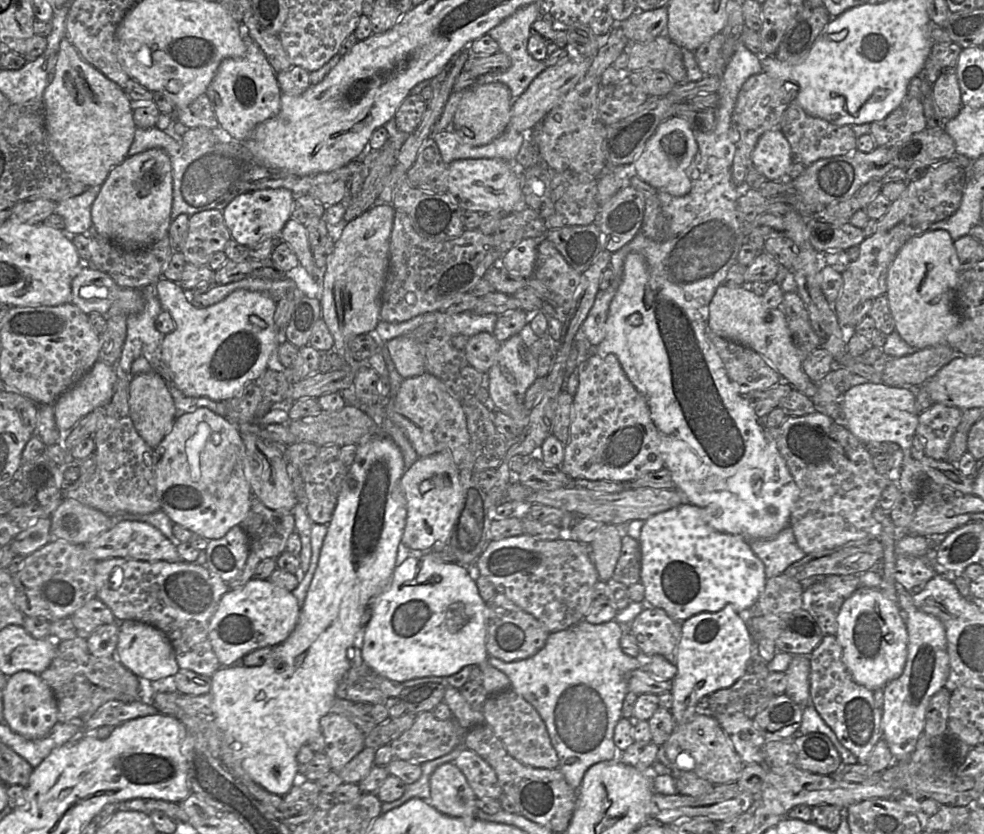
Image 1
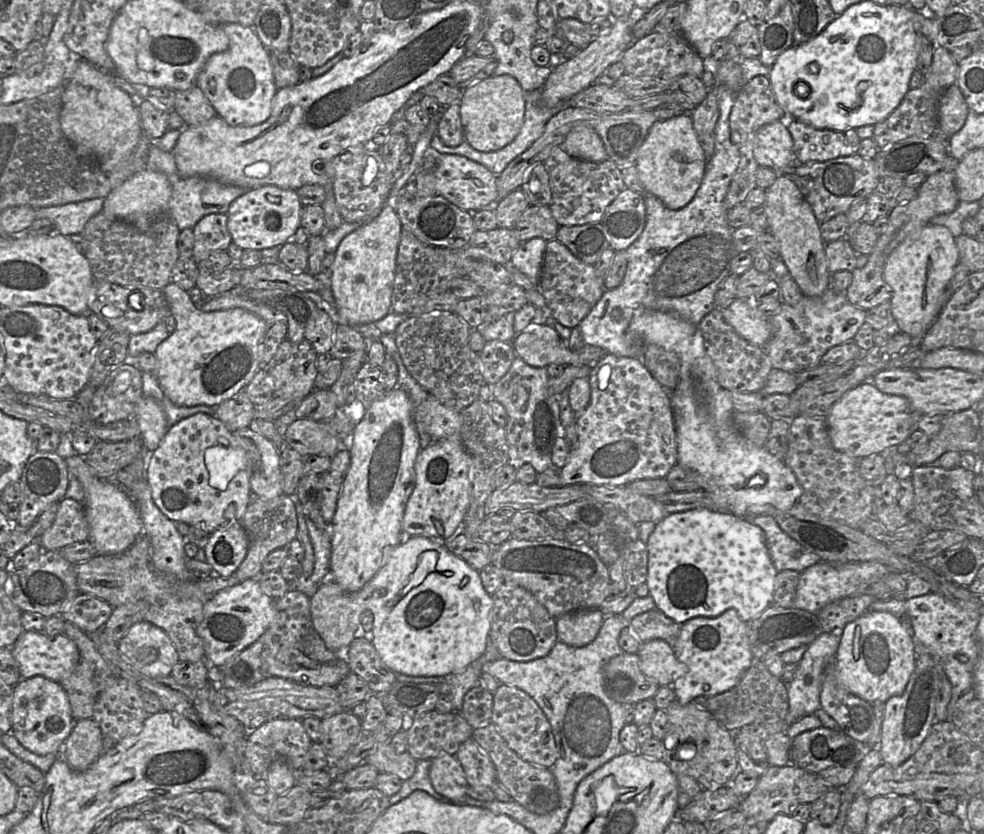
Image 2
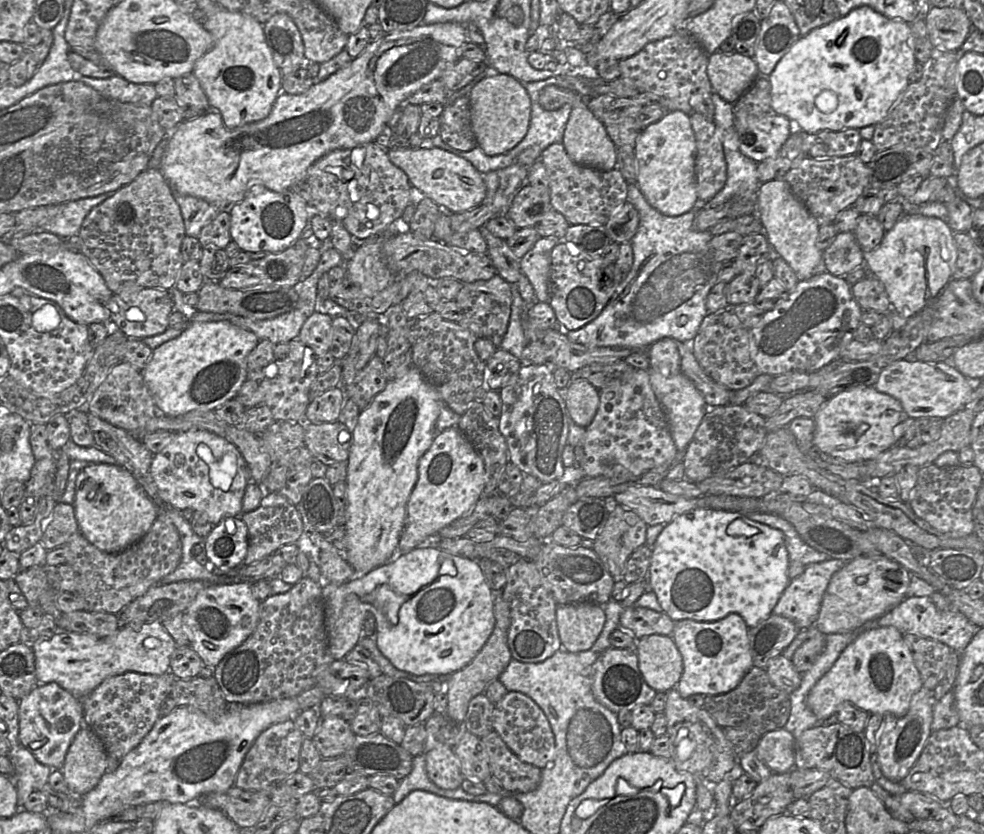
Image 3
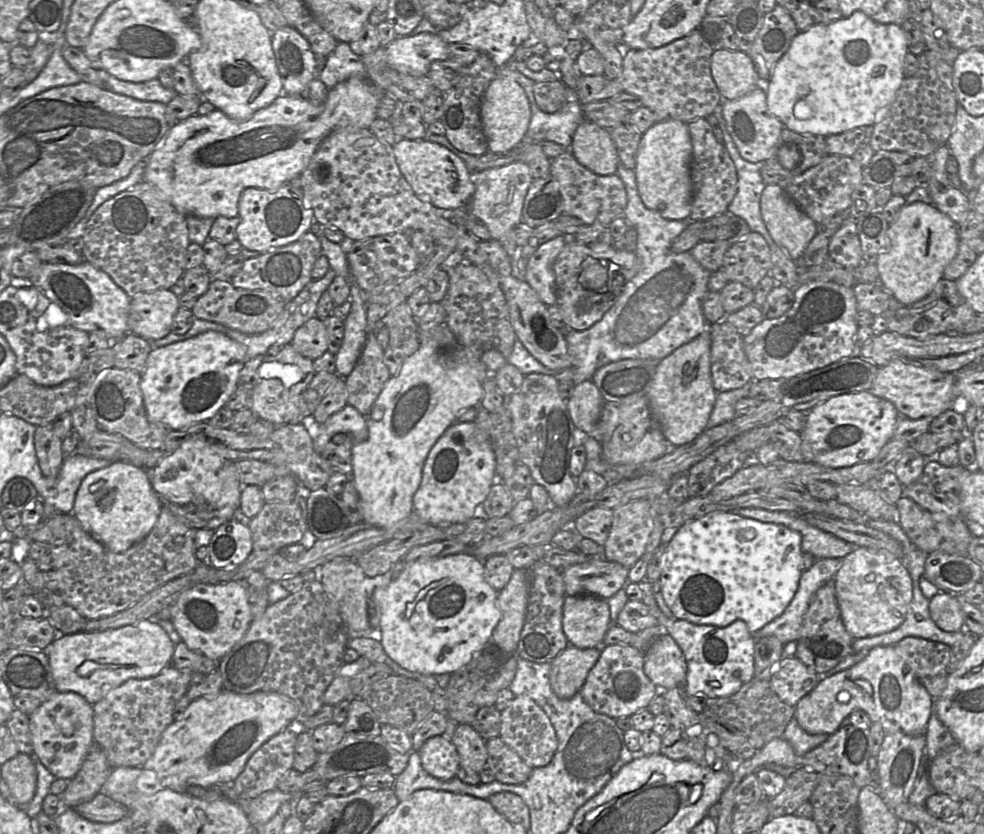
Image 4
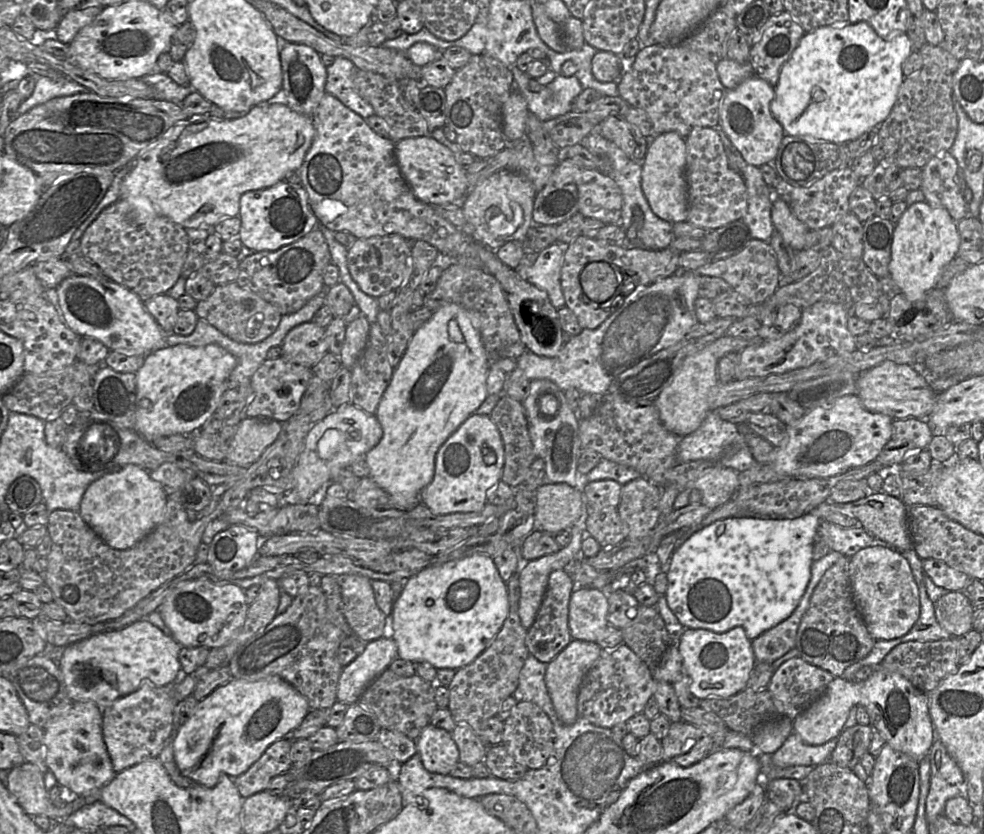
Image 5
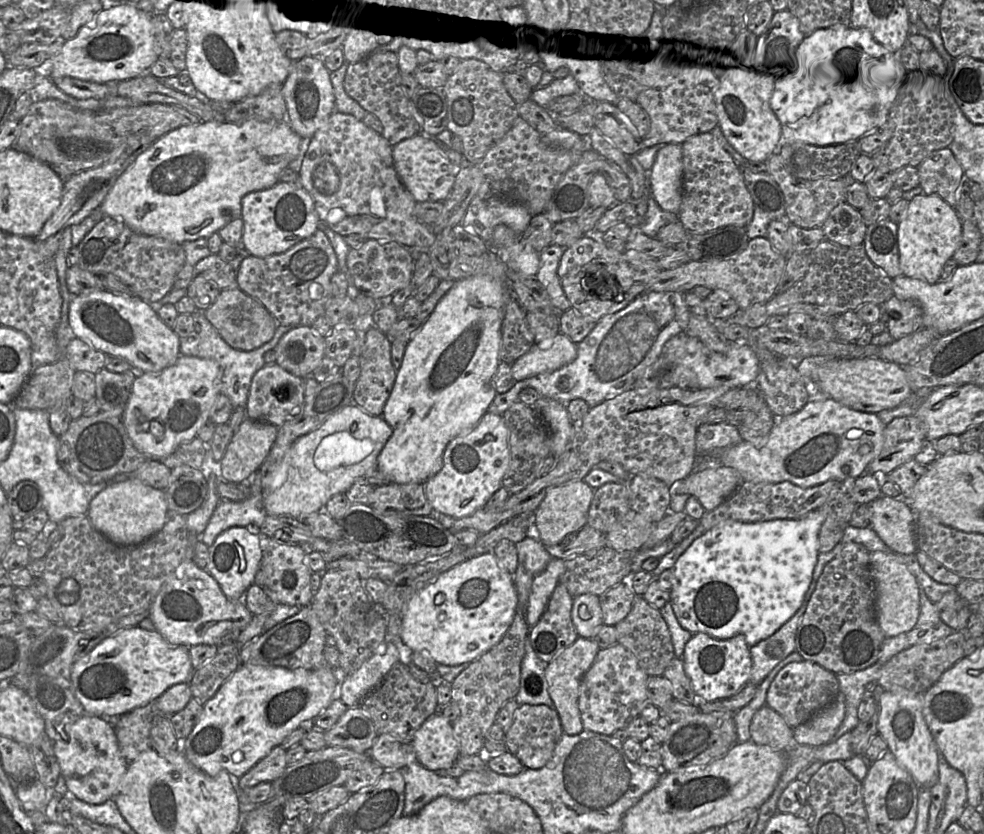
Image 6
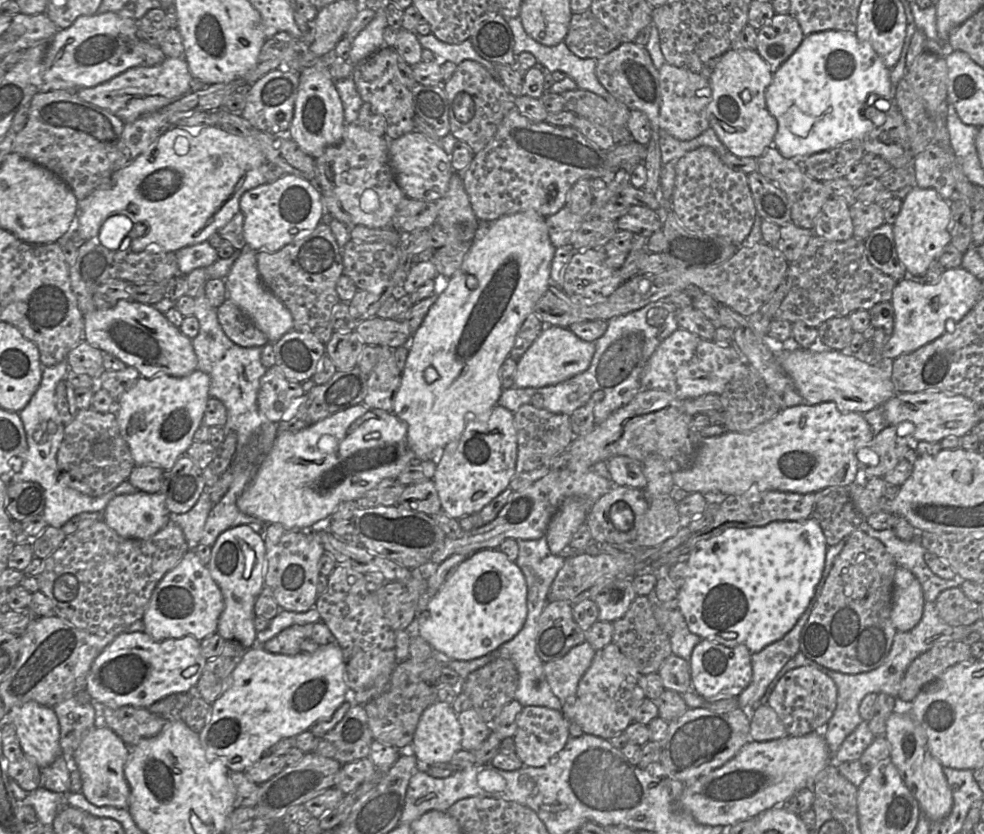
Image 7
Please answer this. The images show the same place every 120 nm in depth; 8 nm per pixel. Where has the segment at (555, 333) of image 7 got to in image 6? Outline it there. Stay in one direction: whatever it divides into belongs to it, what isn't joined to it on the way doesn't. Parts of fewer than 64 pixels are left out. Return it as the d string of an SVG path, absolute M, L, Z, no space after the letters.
M563 333L551 340L534 344L529 351L512 363L512 376L521 381L538 374L549 373L570 364L577 357L577 344Z

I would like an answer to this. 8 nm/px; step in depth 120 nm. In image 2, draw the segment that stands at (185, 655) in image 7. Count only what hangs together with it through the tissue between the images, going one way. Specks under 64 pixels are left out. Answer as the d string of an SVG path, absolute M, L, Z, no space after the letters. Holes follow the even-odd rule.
M146 621L133 624L118 642L118 649L137 671L151 678L169 676L179 661L168 635ZM24 631L11 647L11 651L23 679L40 675L60 683L71 675L80 659L77 645L67 636L48 636L42 631Z

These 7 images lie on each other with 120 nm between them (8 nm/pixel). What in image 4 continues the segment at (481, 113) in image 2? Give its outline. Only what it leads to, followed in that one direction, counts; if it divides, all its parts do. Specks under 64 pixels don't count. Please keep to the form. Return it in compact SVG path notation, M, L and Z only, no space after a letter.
M498 76L482 96L480 118L488 152L503 154L514 149L525 137L531 119L531 107L524 89L514 80Z

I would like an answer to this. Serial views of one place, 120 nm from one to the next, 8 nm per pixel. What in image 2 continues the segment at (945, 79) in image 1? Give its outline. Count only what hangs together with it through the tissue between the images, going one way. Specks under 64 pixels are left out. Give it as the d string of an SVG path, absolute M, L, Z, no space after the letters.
M957 83L949 86L938 103L937 117L940 131L947 137L960 131L968 112L968 105Z

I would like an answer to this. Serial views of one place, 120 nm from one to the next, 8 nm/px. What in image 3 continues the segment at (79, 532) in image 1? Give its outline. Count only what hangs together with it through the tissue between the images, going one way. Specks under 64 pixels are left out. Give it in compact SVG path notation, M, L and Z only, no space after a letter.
M57 503L40 540L47 551L64 545L71 536L80 532L74 506Z

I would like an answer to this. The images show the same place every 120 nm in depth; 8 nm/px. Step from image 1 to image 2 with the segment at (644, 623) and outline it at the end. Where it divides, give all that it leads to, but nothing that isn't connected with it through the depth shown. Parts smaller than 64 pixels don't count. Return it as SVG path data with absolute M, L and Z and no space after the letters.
M655 608L634 617L629 627L640 643L661 639L674 648L680 636L682 624Z

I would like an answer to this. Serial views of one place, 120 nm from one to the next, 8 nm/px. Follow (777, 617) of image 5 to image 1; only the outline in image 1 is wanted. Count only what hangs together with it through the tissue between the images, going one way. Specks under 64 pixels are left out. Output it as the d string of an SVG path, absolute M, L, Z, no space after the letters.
M681 504L657 513L645 520L639 538L641 548L641 579L645 600L663 609L675 621L683 623L700 613L715 613L727 605L737 612L751 608L762 594L767 577L765 567L753 552L747 539L721 533L710 527L701 515L701 508L693 504Z

